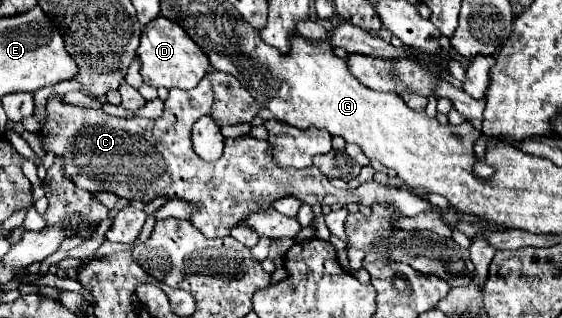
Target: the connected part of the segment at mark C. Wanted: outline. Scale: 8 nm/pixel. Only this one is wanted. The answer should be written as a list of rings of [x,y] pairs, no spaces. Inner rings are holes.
[[[203,77],[195,89],[171,89],[169,99],[165,101],[165,111],[155,121],[143,117],[119,119],[101,109],[65,105],[61,103],[61,97],[51,97],[47,101],[47,123],[41,131],[41,139],[45,151],[63,155],[65,175],[85,191],[109,191],[127,199],[155,199],[165,195],[197,203],[201,209],[189,221],[199,231],[205,231],[207,237],[223,237],[223,227],[231,229],[257,209],[271,207],[275,199],[289,195],[307,205],[385,205],[389,209],[397,209],[405,217],[415,217],[425,211],[447,211],[431,205],[411,189],[387,187],[373,179],[351,191],[333,187],[317,167],[285,171],[273,163],[273,145],[255,137],[225,139],[223,157],[219,161],[205,163],[193,151],[191,127],[200,117],[210,113],[213,101],[213,89],[207,77]]]

